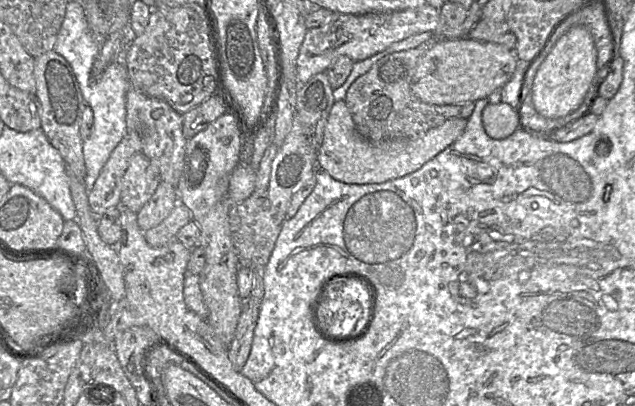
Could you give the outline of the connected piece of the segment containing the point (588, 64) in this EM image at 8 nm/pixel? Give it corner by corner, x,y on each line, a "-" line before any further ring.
575,25
558,39
535,74
530,93
536,112
548,119
564,117
576,111
591,86
597,69
593,37
584,25

